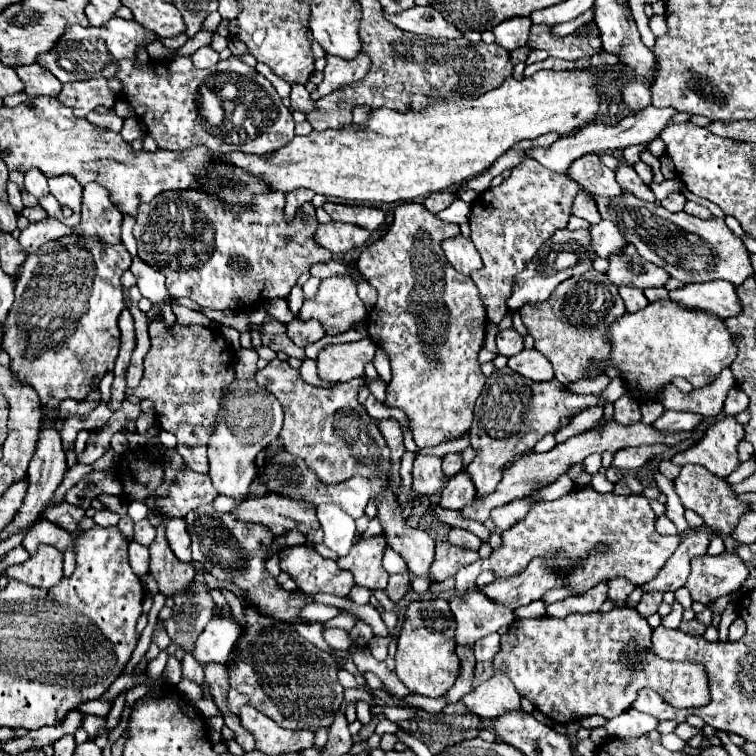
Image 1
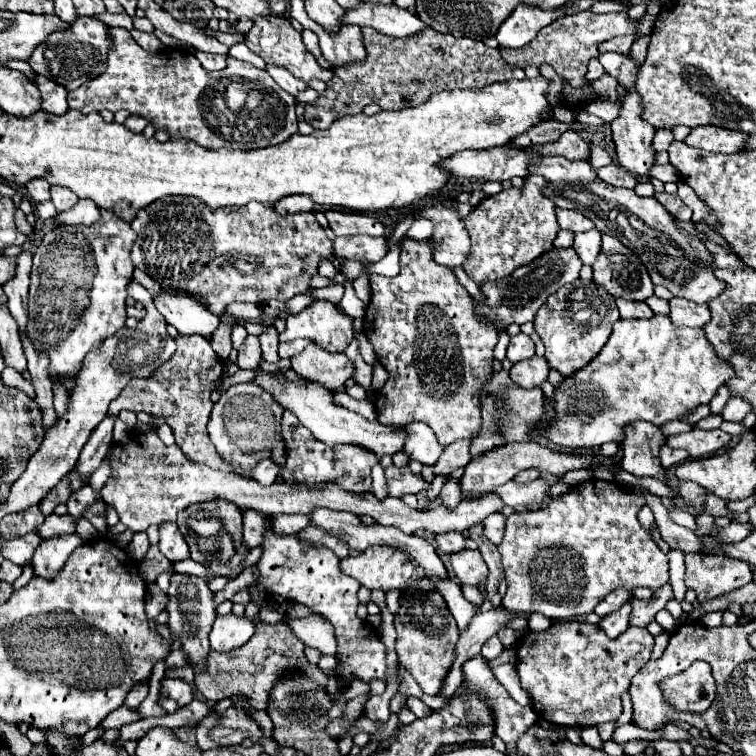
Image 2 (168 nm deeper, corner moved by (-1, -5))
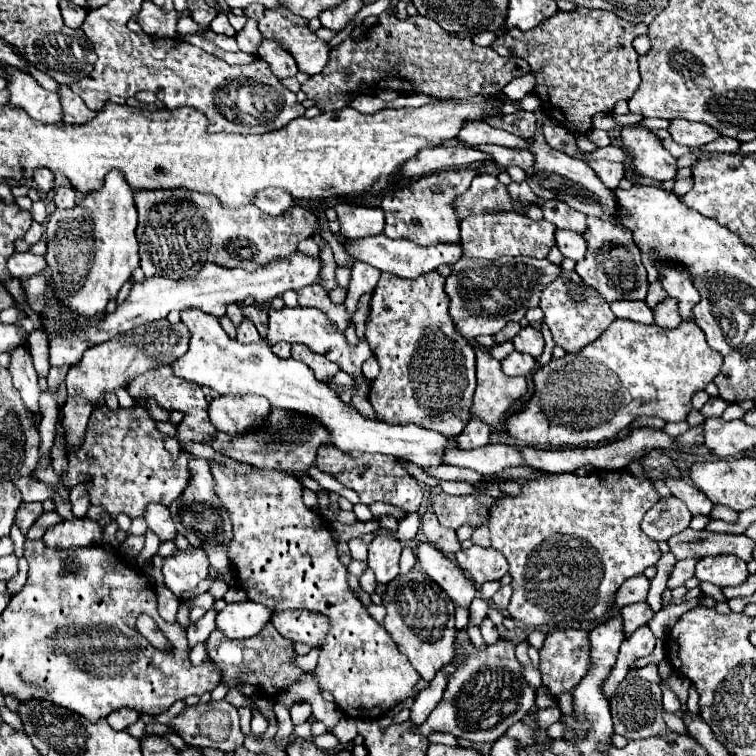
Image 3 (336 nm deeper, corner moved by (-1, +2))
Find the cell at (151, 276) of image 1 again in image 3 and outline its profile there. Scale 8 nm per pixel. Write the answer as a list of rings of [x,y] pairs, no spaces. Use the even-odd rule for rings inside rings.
[[[185,310],[181,312],[181,320],[191,330],[191,344],[189,350],[171,362],[173,374],[195,382],[199,386],[209,386],[211,390],[219,394],[239,392],[239,394],[259,394],[265,396],[271,406],[305,412],[313,416],[315,420],[321,420],[325,428],[329,428],[329,434],[333,438],[333,444],[343,452],[381,452],[391,454],[395,458],[405,458],[413,464],[419,464],[423,468],[429,466],[441,466],[443,454],[447,448],[457,448],[455,438],[447,438],[439,432],[417,428],[415,424],[387,424],[381,420],[365,420],[353,406],[341,402],[333,388],[329,388],[325,382],[319,382],[313,372],[309,372],[307,364],[301,364],[299,360],[281,360],[277,358],[267,344],[239,344],[235,338],[229,338],[225,330],[219,326],[217,316],[209,316],[205,312],[197,310]]]

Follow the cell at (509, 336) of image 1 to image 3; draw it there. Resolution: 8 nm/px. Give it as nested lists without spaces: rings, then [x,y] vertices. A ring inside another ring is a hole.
[[[531,326],[521,328],[521,332],[513,338],[513,344],[515,344],[517,352],[529,354],[533,358],[539,358],[543,354],[543,348],[545,348],[541,332],[535,330],[535,328],[531,328]]]

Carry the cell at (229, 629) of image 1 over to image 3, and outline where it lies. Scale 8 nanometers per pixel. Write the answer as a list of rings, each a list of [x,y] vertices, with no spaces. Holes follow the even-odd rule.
[[[245,600],[245,602],[237,602],[237,604],[227,604],[223,612],[217,614],[217,628],[229,636],[229,638],[251,638],[257,632],[261,632],[261,628],[265,626],[265,622],[269,622],[271,618],[271,610],[265,612],[265,606]]]

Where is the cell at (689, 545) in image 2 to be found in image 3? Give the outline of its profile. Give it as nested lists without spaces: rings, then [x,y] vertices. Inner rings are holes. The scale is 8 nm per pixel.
[[[691,530],[679,532],[669,538],[671,554],[677,560],[683,558],[705,558],[705,556],[717,556],[717,554],[735,554],[749,562],[753,558],[755,542],[747,538],[745,534],[711,534],[707,530]]]

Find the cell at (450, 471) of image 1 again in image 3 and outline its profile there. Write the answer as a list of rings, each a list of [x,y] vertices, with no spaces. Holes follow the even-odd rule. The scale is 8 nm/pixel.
[[[489,484],[485,496],[471,496],[471,494],[469,496],[451,496],[451,494],[439,492],[433,498],[431,508],[445,528],[457,530],[463,524],[471,528],[479,528],[481,524],[485,524],[489,508],[495,504],[499,496],[501,492],[497,484]]]

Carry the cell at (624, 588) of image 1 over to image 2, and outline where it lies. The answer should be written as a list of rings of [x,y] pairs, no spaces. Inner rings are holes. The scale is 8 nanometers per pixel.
[[[631,601],[623,603],[617,611],[609,613],[607,617],[603,617],[599,625],[601,625],[603,631],[613,639],[613,637],[621,635],[621,631],[625,631],[625,629],[629,627],[629,615],[631,615]]]

